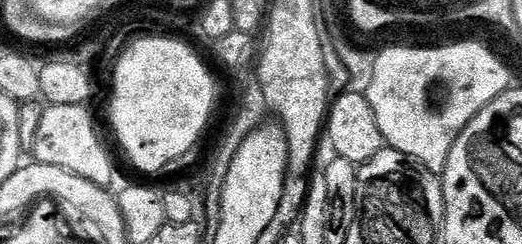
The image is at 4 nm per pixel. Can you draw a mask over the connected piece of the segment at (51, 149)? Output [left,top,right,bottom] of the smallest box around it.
[30,104,115,186]

